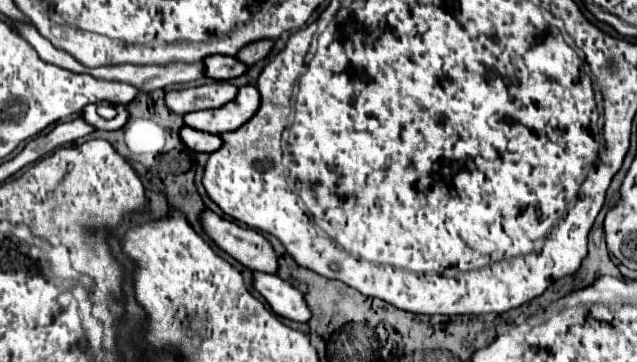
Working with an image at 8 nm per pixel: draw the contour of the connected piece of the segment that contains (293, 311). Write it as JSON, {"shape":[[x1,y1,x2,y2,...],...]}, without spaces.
{"shape":[[253,273,253,275,255,275,255,289,269,301,271,309,279,317,287,317,299,323,307,323,311,319,311,311,299,289,295,289,291,283,283,281,277,275,267,273]]}

